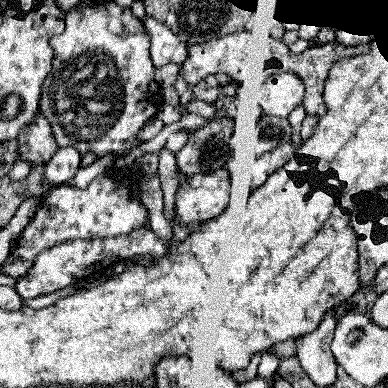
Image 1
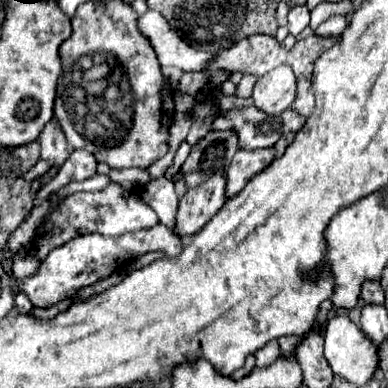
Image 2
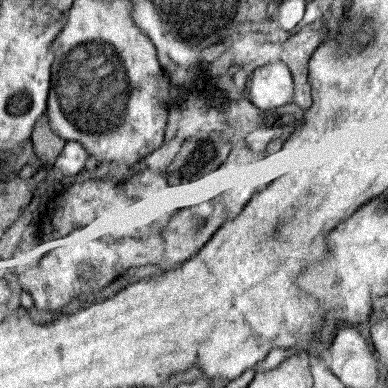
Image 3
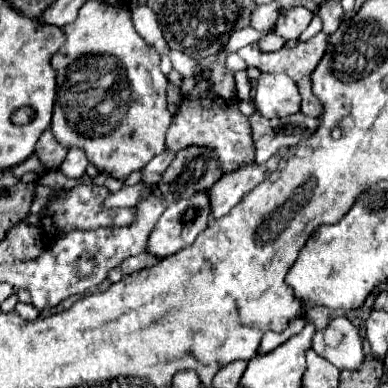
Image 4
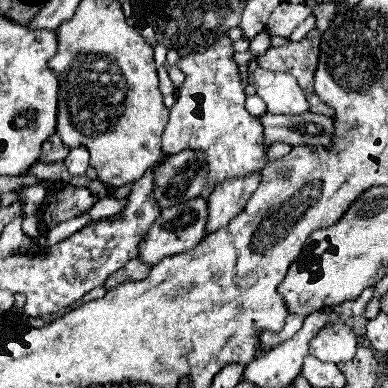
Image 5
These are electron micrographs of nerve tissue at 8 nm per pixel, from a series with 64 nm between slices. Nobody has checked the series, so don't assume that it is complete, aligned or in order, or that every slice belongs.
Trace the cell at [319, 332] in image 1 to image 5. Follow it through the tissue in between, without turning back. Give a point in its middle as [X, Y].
[323, 376]

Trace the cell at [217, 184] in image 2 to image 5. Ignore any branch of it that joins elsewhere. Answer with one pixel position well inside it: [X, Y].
[181, 227]

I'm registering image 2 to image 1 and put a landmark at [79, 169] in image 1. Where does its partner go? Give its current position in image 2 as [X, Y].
[97, 173]

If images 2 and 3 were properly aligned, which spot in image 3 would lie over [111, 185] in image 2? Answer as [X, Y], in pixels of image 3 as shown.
[103, 177]

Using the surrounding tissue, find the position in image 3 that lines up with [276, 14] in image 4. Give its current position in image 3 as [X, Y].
[272, 6]

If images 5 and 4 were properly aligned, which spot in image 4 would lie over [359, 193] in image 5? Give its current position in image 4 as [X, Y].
[354, 189]

